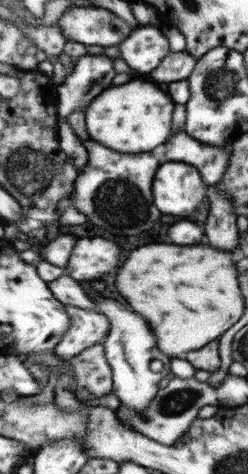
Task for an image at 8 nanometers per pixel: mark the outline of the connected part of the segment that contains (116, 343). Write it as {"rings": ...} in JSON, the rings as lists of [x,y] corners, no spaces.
{"rings":[[[92,290],[86,291],[86,294],[93,294],[94,298],[98,298],[99,313],[104,314],[112,324],[112,329],[105,338],[105,350],[113,369],[113,392],[121,404],[133,408],[134,415],[142,415],[159,392],[160,381],[169,374],[171,358],[157,347],[148,322],[140,314],[103,294],[94,294]]]}

